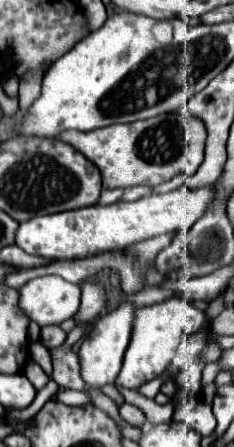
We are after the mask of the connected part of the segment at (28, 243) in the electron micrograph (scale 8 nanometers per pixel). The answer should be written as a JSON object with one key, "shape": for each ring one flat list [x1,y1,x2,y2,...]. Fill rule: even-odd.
{"shape":[[208,184,196,190,180,186,172,192,150,194,134,202,116,202,110,206,94,204,50,216,36,216,20,224,16,232,16,244,28,254,40,254,52,260,126,248,160,234,190,230,210,210,214,200,216,200,216,184]]}

